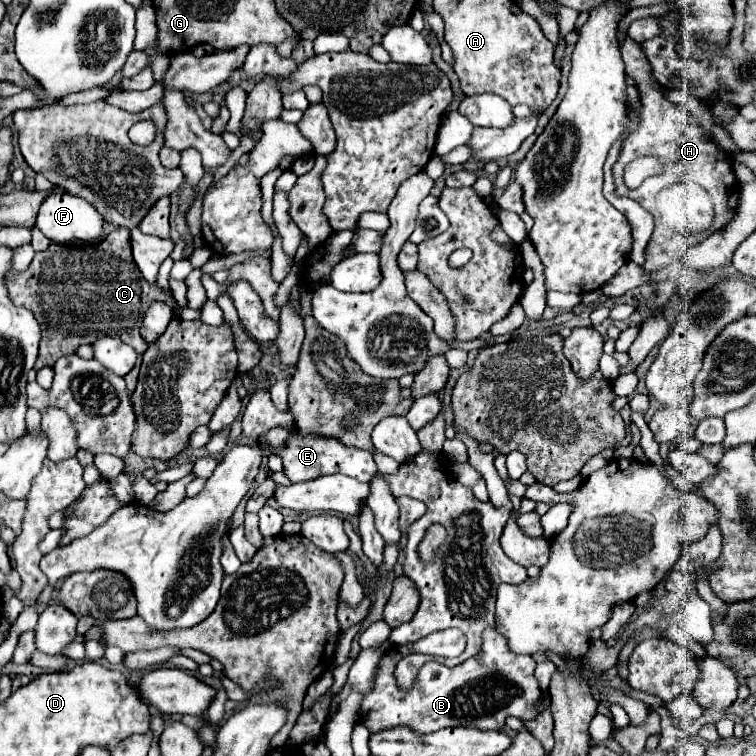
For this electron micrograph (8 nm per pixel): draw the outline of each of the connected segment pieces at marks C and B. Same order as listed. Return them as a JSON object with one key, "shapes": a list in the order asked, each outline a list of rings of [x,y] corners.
{"shapes":[[[[126,227],[114,229],[104,241],[92,243],[92,245],[76,247],[76,245],[52,243],[46,251],[34,255],[34,259],[26,271],[10,271],[6,275],[6,285],[8,285],[10,299],[16,305],[30,309],[42,327],[40,353],[38,353],[38,361],[34,365],[36,371],[46,365],[54,365],[64,355],[72,355],[84,343],[92,345],[102,335],[120,337],[128,345],[132,345],[132,335],[140,331],[144,311],[150,307],[150,303],[168,301],[168,295],[160,287],[156,287],[154,283],[148,283],[140,277],[140,271],[136,269],[136,263],[132,259],[130,231]]],[[[494,627],[484,629],[482,639],[482,651],[476,657],[466,659],[458,667],[449,668],[436,661],[425,663],[419,670],[411,691],[396,687],[392,671],[400,657],[412,653],[412,645],[402,645],[400,649],[392,647],[380,661],[376,685],[364,697],[356,721],[364,723],[370,733],[396,725],[408,725],[418,733],[430,733],[444,727],[460,725],[484,731],[500,731],[504,727],[506,717],[510,715],[522,721],[536,719],[536,701],[542,697],[542,691],[534,677],[534,657],[512,653],[506,647],[506,639]]]]}

